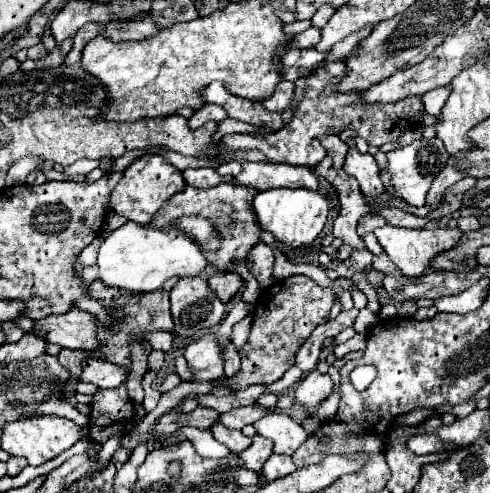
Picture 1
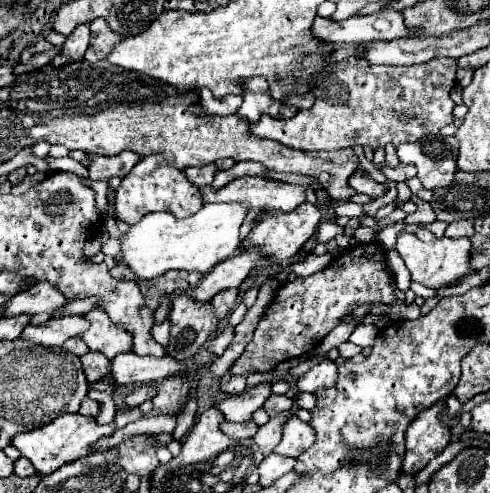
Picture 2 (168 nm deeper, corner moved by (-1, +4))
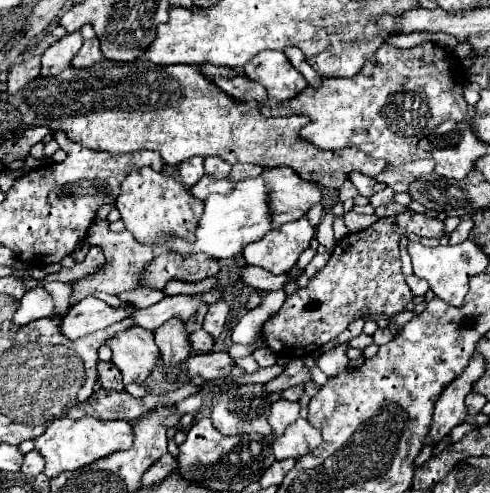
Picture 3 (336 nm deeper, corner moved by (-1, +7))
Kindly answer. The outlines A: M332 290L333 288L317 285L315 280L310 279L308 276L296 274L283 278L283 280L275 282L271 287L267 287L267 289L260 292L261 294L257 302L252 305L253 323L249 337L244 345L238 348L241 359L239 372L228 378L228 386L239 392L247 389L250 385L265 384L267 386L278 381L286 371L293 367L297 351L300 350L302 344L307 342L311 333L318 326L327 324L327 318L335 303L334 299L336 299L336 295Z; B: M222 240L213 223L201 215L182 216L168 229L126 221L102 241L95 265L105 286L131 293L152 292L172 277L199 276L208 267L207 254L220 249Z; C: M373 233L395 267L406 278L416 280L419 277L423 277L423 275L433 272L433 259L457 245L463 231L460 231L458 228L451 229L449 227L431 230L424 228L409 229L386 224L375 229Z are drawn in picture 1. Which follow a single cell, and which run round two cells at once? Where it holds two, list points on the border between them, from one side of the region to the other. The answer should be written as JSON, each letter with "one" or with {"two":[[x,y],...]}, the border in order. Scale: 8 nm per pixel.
{"A":"one","B":"one","C":"one"}

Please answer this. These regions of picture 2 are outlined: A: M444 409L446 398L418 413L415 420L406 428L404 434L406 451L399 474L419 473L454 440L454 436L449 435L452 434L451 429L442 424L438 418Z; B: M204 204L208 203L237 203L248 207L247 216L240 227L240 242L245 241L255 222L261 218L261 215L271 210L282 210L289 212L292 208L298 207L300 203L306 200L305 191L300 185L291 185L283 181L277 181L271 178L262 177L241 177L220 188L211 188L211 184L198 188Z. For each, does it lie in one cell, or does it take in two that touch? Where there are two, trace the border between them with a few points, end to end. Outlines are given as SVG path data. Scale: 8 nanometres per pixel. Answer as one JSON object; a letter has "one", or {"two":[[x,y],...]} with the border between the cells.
{"A":"one","B":"one"}

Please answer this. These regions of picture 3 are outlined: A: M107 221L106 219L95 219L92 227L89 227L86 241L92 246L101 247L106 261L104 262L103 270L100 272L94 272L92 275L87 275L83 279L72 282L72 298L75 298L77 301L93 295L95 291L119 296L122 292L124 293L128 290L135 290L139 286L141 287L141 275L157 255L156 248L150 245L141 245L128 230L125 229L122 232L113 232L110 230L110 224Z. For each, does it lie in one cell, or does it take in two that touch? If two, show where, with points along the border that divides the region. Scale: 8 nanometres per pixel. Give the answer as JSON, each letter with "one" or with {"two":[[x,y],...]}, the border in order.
{"A":"one"}

